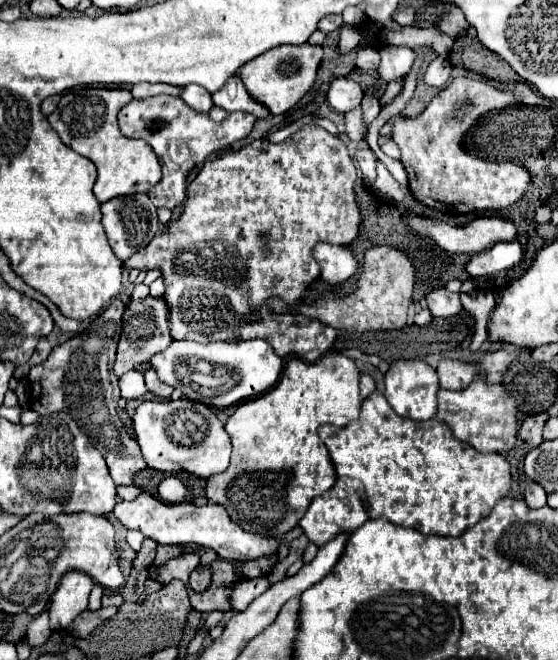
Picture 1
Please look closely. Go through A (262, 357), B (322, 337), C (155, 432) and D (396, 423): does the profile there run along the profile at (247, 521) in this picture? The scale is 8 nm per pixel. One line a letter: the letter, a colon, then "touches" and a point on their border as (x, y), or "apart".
A: touches (264, 391)
B: touches (311, 361)
C: touches (230, 453)
D: touches (330, 456)

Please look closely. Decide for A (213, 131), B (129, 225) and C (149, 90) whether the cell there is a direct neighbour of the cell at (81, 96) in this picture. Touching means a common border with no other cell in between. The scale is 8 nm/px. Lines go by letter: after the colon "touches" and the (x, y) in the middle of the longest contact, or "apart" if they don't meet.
A: touches (142, 140)
B: touches (123, 195)
C: touches (130, 92)

